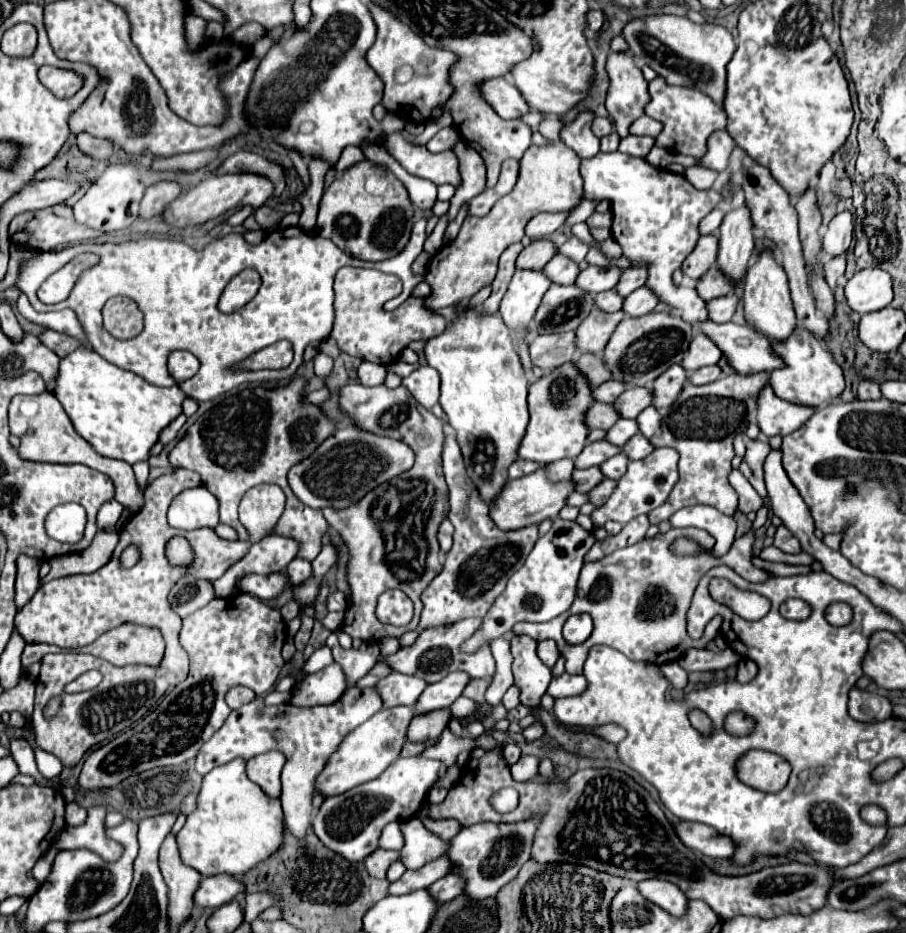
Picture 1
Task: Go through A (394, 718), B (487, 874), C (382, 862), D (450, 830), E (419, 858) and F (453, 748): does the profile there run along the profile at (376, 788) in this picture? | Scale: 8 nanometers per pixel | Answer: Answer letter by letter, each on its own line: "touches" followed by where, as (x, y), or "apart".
A: touches (363, 782)
B: apart
C: touches (369, 854)
D: touches (420, 806)
E: touches (408, 819)
F: touches (433, 759)

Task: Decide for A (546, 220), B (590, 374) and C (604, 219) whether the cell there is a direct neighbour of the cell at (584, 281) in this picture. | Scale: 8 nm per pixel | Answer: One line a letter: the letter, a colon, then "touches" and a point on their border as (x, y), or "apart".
A: apart
B: apart
C: apart

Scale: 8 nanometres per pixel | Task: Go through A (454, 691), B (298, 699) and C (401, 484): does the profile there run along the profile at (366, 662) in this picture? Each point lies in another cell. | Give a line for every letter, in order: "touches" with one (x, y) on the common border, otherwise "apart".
A: apart
B: touches (343, 671)
C: touches (370, 642)

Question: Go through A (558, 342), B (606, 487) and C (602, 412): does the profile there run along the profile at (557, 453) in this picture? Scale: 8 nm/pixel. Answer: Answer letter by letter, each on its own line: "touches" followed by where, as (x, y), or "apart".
A: touches (558, 367)
B: apart
C: touches (584, 415)

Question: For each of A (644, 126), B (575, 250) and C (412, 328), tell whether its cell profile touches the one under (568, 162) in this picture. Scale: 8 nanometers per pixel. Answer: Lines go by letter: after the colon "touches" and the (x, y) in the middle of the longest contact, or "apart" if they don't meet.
A: apart
B: apart
C: touches (425, 306)

